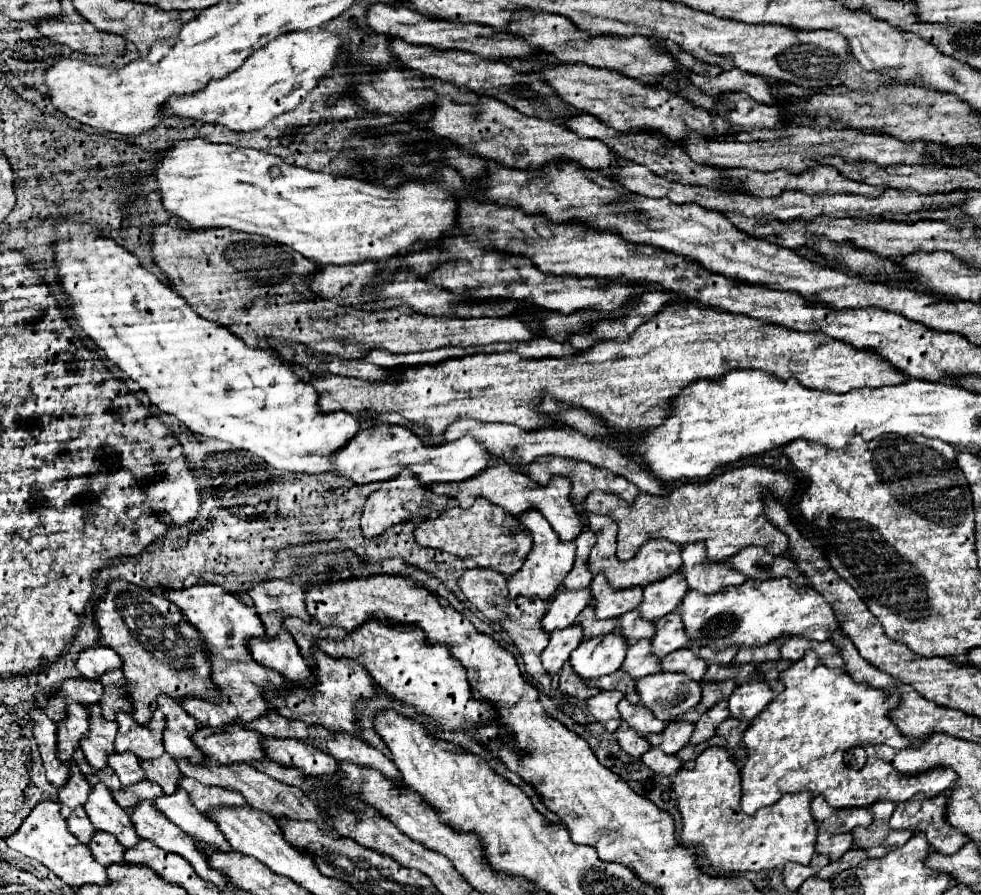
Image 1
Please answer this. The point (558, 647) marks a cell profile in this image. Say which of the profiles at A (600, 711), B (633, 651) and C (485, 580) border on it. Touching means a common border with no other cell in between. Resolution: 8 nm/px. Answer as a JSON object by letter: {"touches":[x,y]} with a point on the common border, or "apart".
{"A":"apart","B":"apart","C":{"touches":[540,654]}}

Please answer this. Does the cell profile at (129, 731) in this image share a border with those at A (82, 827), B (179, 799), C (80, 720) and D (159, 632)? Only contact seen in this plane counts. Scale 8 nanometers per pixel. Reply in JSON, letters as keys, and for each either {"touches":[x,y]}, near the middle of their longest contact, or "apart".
{"A":"apart","B":"apart","C":"apart","D":{"touches":[147,723]}}

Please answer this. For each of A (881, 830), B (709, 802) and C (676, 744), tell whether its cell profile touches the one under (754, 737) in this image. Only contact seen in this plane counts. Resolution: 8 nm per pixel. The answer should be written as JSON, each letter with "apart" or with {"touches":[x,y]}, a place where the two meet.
{"A":{"touches":[882,802]},"B":{"touches":[764,806]},"C":"apart"}

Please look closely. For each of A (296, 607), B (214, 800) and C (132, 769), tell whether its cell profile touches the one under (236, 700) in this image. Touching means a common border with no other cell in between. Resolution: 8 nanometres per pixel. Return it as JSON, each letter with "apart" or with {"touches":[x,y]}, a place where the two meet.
{"A":{"touches":[260,621]},"B":"apart","C":"apart"}

